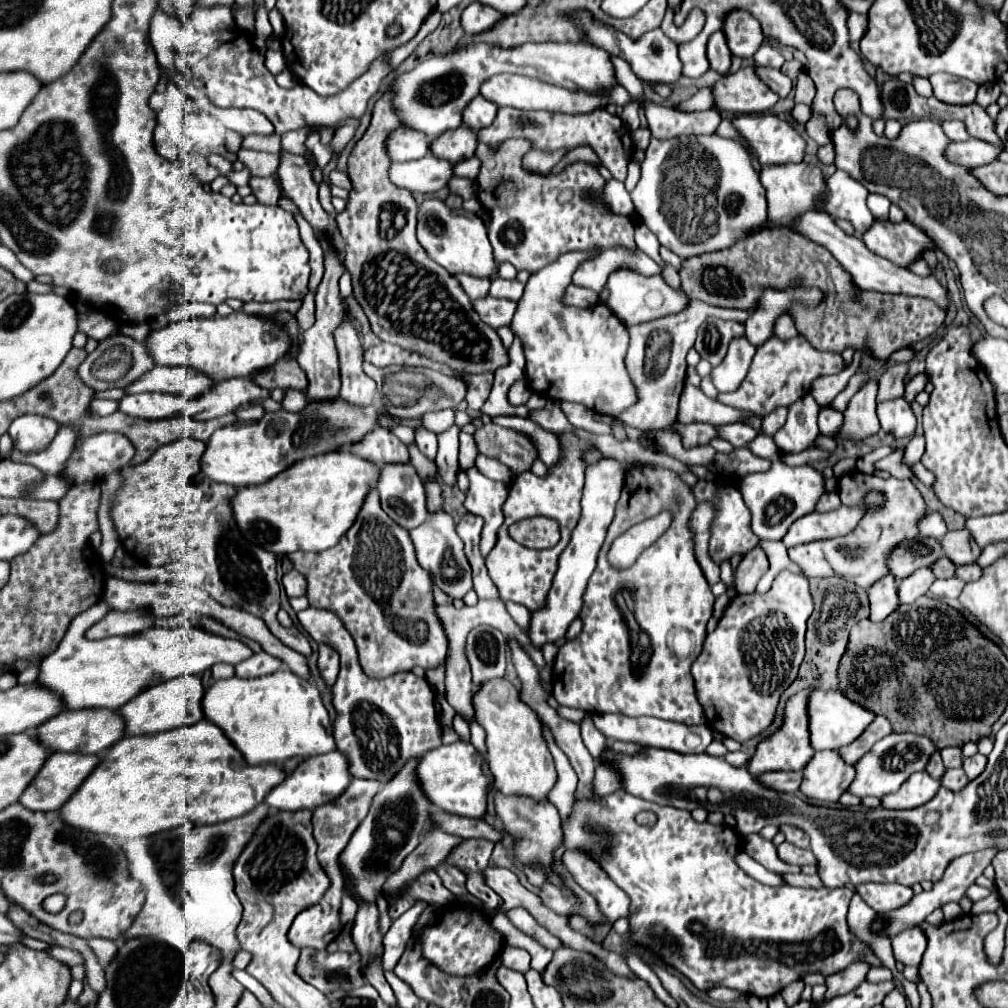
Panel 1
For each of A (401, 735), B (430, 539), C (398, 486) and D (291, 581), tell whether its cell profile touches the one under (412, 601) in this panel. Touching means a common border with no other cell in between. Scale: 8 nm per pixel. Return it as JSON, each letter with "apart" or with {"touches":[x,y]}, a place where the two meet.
{"A":{"touches":[355,646]},"B":{"touches":[417,560]},"C":{"touches":[386,512]},"D":{"touches":[305,578]}}

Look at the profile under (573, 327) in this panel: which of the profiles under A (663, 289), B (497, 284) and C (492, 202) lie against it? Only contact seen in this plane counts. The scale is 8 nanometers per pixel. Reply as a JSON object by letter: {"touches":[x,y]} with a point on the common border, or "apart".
{"A":{"touches":[615,315]},"B":{"touches":[522,293]},"C":{"touches":[560,256]}}

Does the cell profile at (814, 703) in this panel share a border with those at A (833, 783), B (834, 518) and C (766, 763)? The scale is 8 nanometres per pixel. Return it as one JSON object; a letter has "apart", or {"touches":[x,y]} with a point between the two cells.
{"A":{"touches":[824,749]},"B":"apart","C":{"touches":[807,725]}}

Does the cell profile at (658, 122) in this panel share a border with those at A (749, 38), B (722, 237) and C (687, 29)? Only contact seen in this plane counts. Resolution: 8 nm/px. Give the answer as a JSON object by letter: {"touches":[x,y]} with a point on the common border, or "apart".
{"A":"apart","B":{"touches":[683,133]},"C":"apart"}

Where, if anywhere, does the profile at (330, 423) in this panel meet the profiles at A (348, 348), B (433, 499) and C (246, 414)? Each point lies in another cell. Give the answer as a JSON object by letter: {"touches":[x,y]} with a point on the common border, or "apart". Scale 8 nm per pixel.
{"A":{"touches":[355,405]},"B":"apart","C":{"touches":[253,420]}}

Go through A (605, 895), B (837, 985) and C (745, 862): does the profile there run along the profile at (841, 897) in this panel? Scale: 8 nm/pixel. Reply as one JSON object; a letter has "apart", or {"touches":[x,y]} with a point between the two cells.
{"A":{"touches":[606,874]},"B":{"touches":[849,964]},"C":{"touches":[752,876]}}

